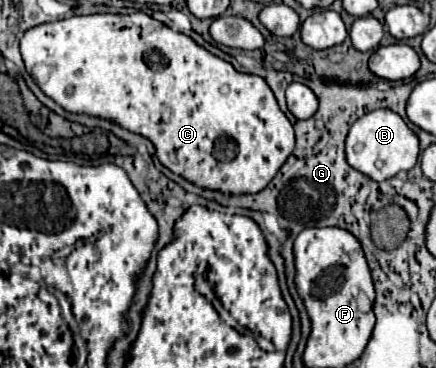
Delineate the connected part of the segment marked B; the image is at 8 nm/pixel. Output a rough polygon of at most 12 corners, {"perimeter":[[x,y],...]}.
{"perimeter":[[389,108],[351,126],[345,154],[381,182],[417,164],[419,138]]}

